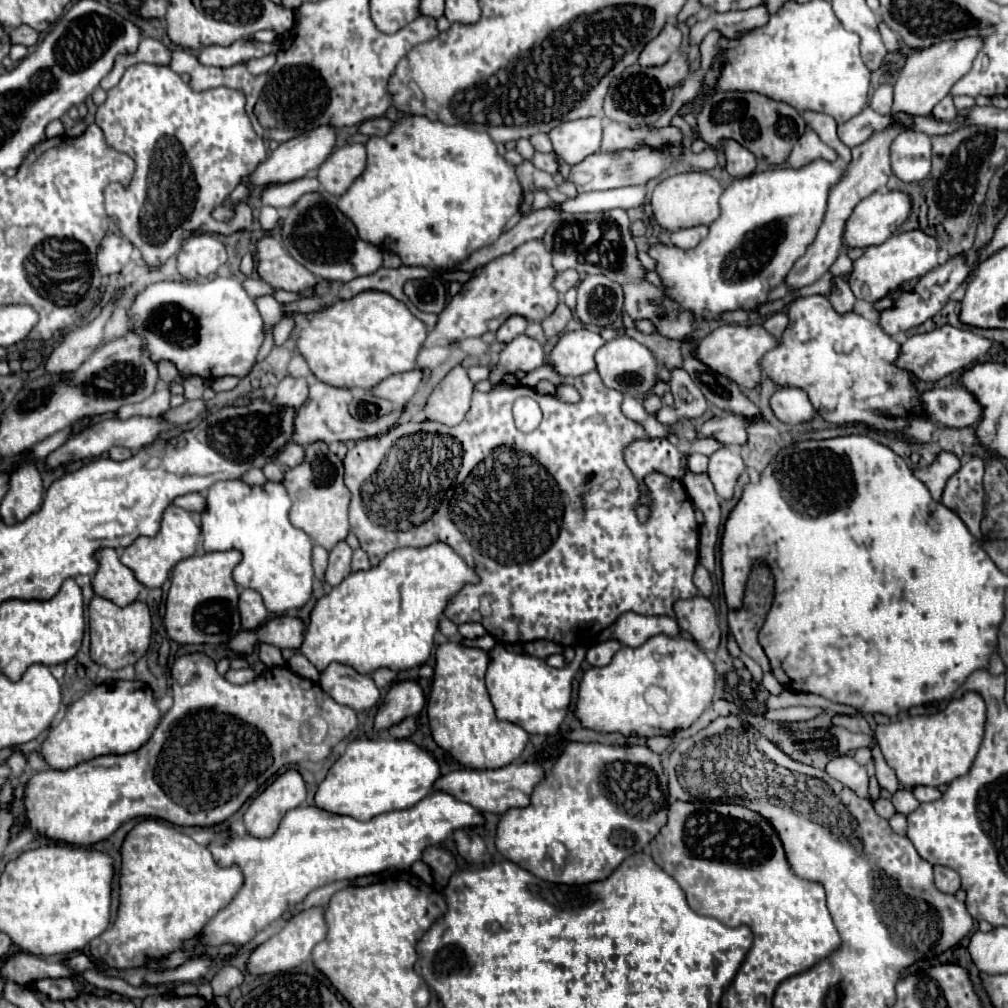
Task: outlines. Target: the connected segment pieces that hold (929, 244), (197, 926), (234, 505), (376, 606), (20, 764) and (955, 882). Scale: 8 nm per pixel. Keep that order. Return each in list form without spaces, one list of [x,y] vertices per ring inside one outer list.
[[[923,230],[899,232],[879,246],[869,246],[865,254],[859,260],[855,260],[853,272],[849,276],[849,286],[857,298],[877,302],[879,298],[897,290],[903,282],[917,280],[919,276],[925,276],[929,270],[933,270],[939,264],[937,252],[939,252],[937,240],[925,234]]]
[[[147,818],[139,822],[125,838],[121,846],[123,866],[121,866],[121,880],[119,880],[119,910],[117,920],[111,930],[101,934],[91,944],[91,958],[97,960],[99,966],[107,968],[145,968],[147,960],[163,960],[165,956],[183,950],[185,942],[197,940],[207,926],[207,922],[225,908],[235,894],[243,886],[243,874],[239,866],[217,866],[207,846],[197,844],[191,836],[175,830],[169,822]]]
[[[241,480],[215,482],[207,490],[207,512],[201,516],[203,550],[241,550],[243,560],[233,570],[241,588],[257,590],[269,612],[283,614],[307,604],[313,594],[313,540],[289,522],[291,498],[281,482],[249,486]]]
[[[433,542],[425,548],[393,550],[377,566],[349,574],[339,586],[331,588],[331,592],[325,594],[315,604],[307,632],[305,632],[305,640],[299,652],[305,654],[309,662],[317,666],[319,672],[325,670],[331,662],[349,664],[355,670],[361,670],[363,674],[371,674],[377,668],[389,668],[399,672],[399,670],[421,666],[427,662],[431,654],[433,636],[439,630],[439,618],[443,616],[447,602],[465,584],[477,584],[477,582],[479,582],[479,576],[475,568],[469,566],[445,542]]]
[[[15,752],[15,754],[7,760],[7,764],[9,764],[11,770],[13,770],[13,778],[19,778],[19,776],[23,774],[23,770],[25,770],[25,756],[23,756],[21,752]]]
[[[935,866],[935,886],[941,890],[941,892],[947,892],[947,894],[955,894],[961,886],[961,880],[959,880],[959,874],[947,866]]]

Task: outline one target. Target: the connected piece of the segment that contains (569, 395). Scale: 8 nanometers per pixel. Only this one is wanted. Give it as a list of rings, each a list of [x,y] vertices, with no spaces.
[[[563,382],[559,388],[557,388],[557,396],[563,400],[563,402],[579,402],[581,396],[577,392],[577,388],[569,382]]]

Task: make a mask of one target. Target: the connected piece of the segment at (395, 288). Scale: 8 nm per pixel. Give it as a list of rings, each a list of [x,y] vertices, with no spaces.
[[[401,266],[401,268],[379,268],[373,274],[361,276],[361,278],[353,278],[351,282],[343,284],[337,298],[339,300],[349,300],[353,296],[357,296],[359,292],[365,290],[379,290],[379,292],[387,292],[393,298],[405,302],[407,306],[411,306],[411,302],[405,298],[403,294],[403,284],[407,280],[413,278],[427,278],[427,276],[435,276],[435,272],[427,270],[427,268],[413,268],[413,266]]]

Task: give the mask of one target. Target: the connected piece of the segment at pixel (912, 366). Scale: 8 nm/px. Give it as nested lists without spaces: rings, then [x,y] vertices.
[[[941,326],[933,332],[917,334],[917,336],[911,336],[909,340],[905,340],[903,346],[901,346],[901,356],[897,358],[895,364],[899,368],[909,370],[919,380],[937,382],[939,378],[943,378],[943,376],[947,376],[955,370],[971,366],[979,356],[987,354],[991,344],[993,342],[989,338],[983,338],[983,336],[973,334],[969,330],[961,330],[961,328],[955,328],[955,326]]]

